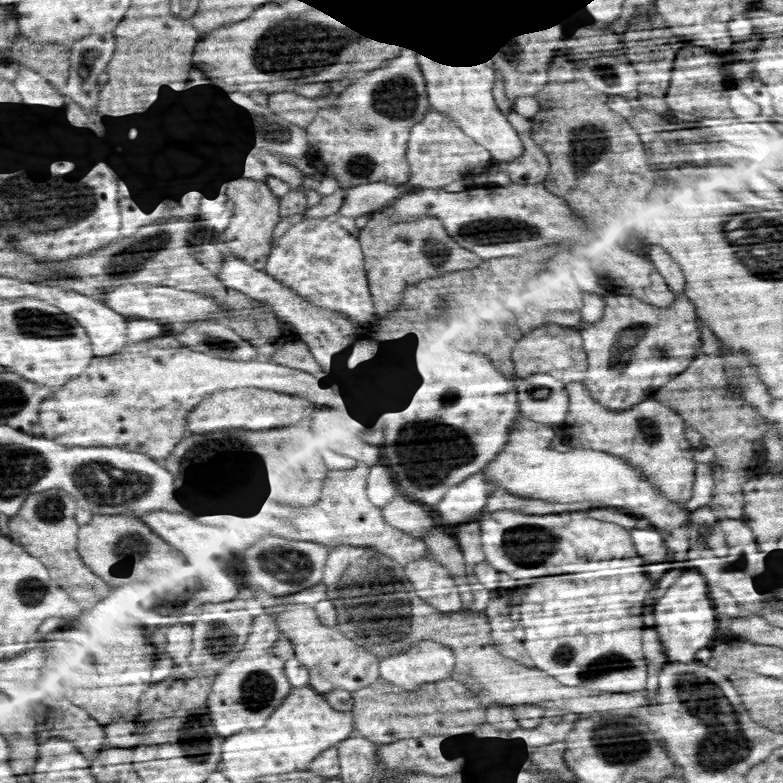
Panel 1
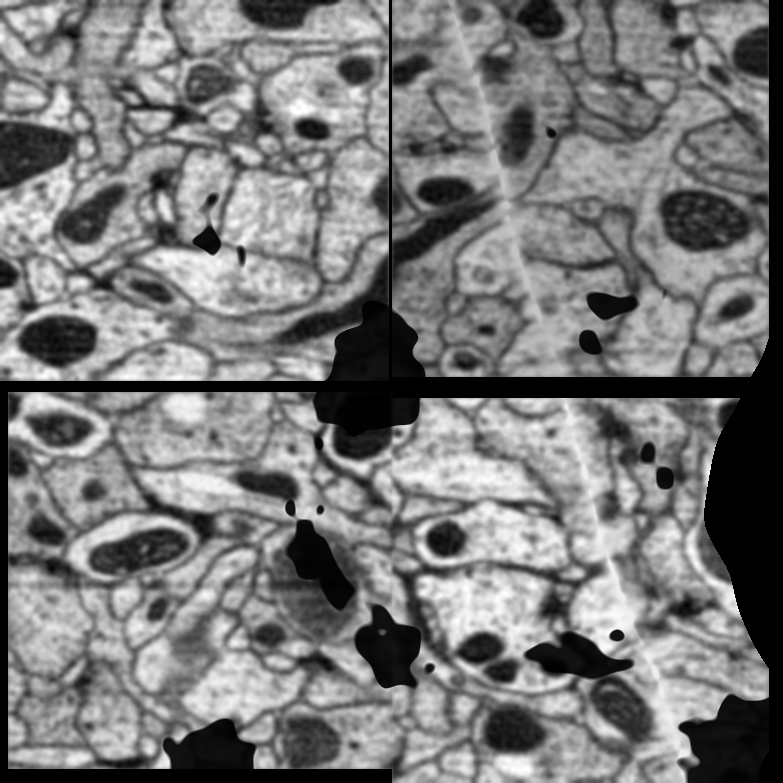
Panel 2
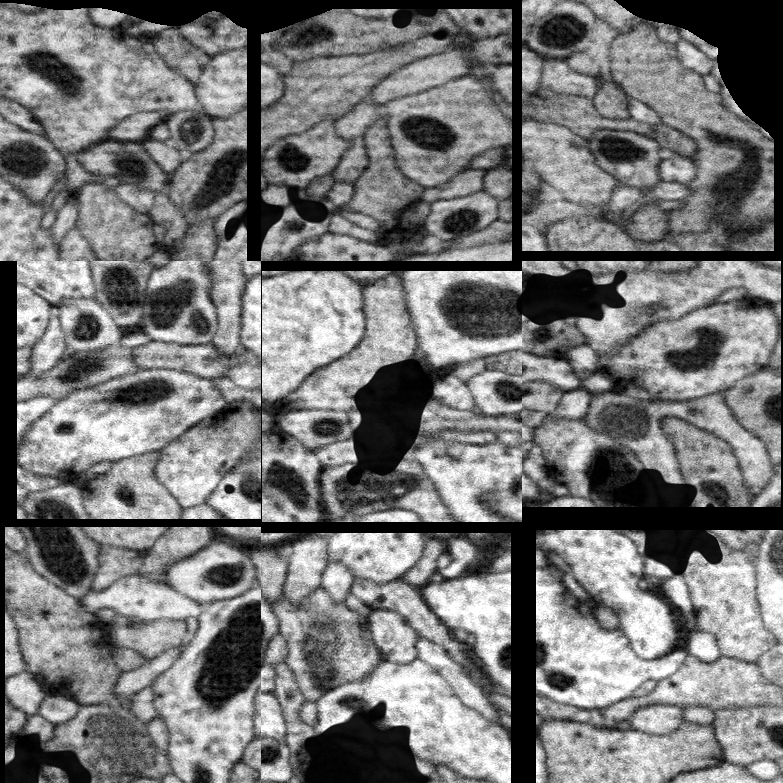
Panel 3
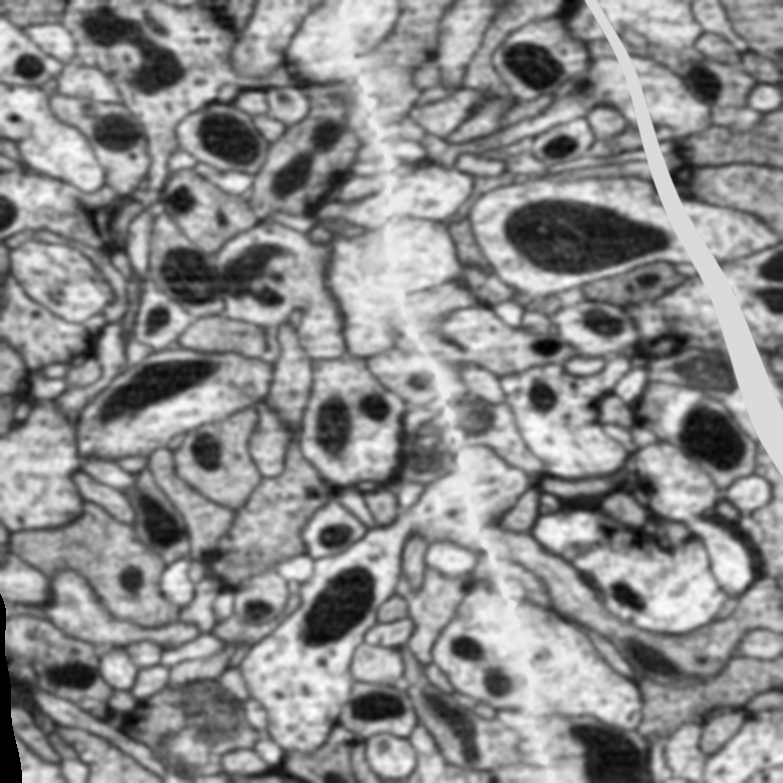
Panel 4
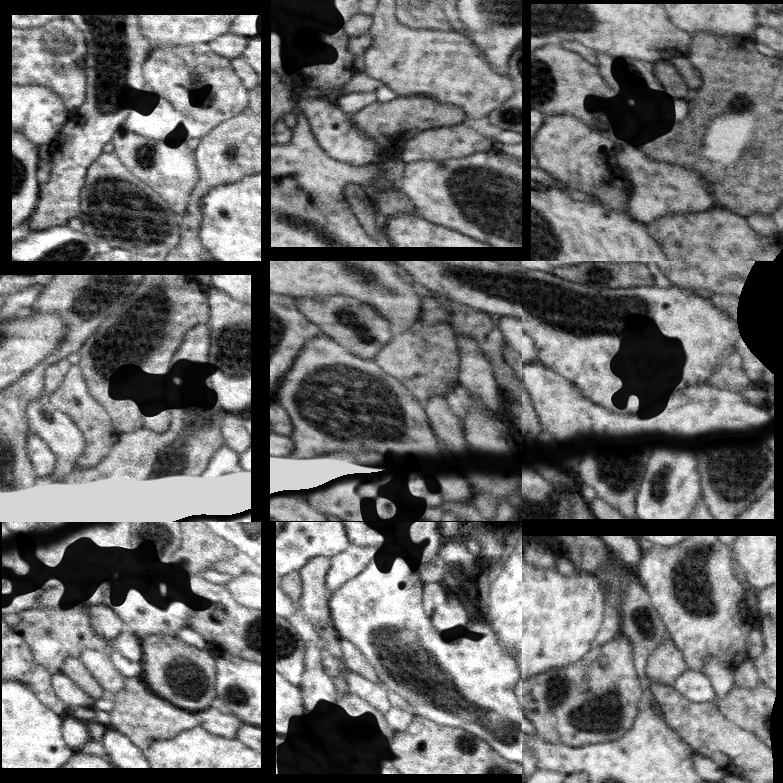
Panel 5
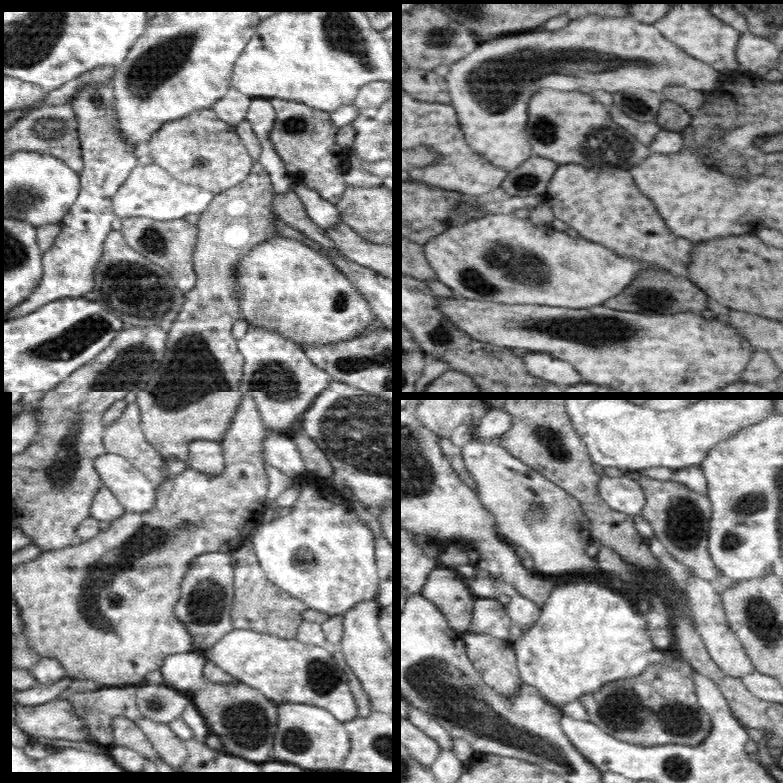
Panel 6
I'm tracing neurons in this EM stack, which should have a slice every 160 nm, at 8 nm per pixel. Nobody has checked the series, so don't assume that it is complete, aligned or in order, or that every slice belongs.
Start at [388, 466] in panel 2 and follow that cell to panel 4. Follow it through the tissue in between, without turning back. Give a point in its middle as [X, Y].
[301, 672]

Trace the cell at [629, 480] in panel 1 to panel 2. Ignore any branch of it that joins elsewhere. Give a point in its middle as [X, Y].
[441, 461]

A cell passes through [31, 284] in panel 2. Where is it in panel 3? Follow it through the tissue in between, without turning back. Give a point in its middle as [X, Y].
[46, 354]

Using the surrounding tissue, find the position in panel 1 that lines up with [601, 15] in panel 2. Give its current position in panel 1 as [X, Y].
[652, 63]

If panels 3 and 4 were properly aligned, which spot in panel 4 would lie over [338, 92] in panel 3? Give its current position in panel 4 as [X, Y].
[430, 23]

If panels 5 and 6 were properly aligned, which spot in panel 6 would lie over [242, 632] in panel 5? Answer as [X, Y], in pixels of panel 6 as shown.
[304, 678]

